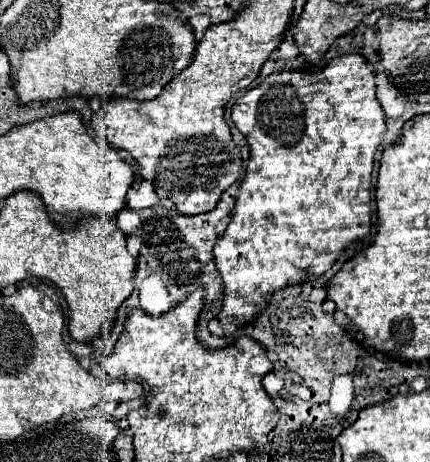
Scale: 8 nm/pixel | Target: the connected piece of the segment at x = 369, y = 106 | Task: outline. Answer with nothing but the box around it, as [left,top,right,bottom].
[208,54,386,336]

